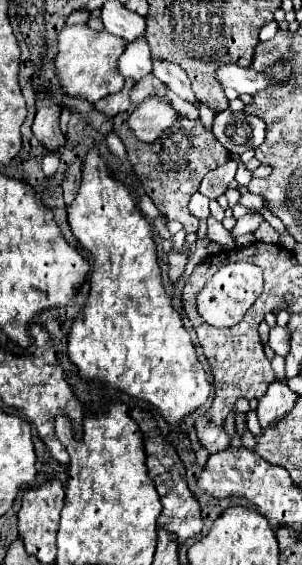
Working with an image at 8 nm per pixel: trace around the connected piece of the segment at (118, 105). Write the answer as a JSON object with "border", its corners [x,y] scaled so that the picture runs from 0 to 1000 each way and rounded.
{"border":[[[421,140],[421,143],[414,143],[414,154],[407,154],[394,165],[374,165],[374,168],[348,172],[341,179],[328,179],[321,186],[308,186],[315,196],[341,200],[348,207],[381,207],[381,204],[401,200],[401,196],[421,196],[421,193],[427,193],[427,172],[421,172],[421,165],[427,165],[427,158],[434,158],[440,150],[447,150],[447,143]]]}

